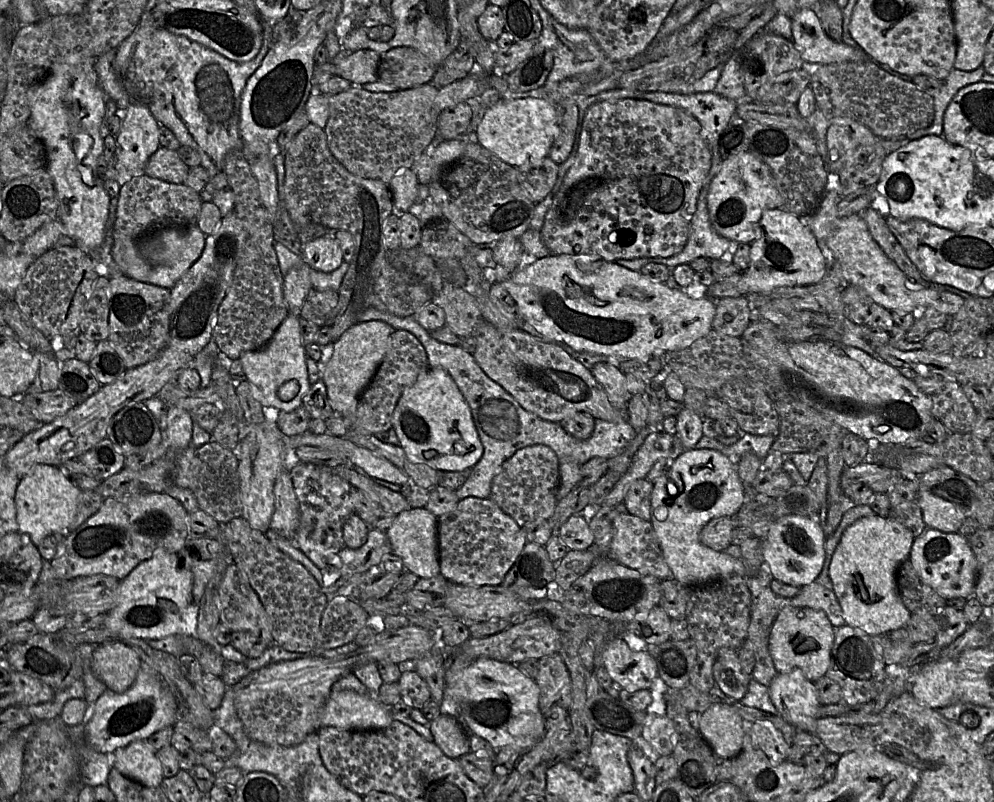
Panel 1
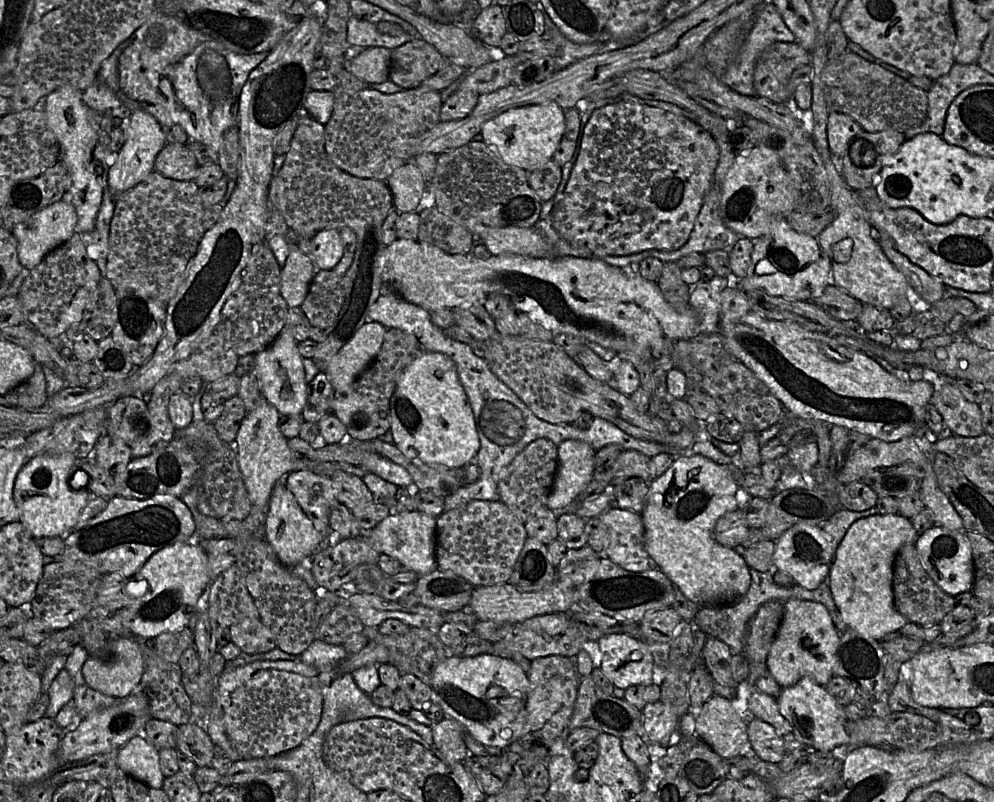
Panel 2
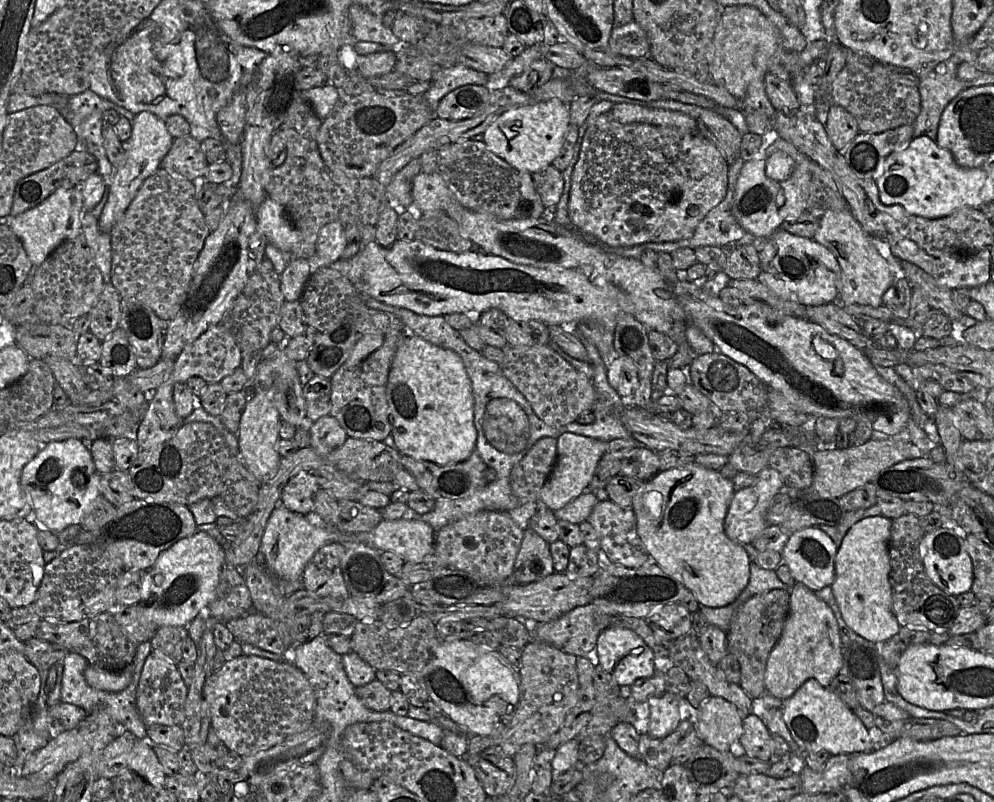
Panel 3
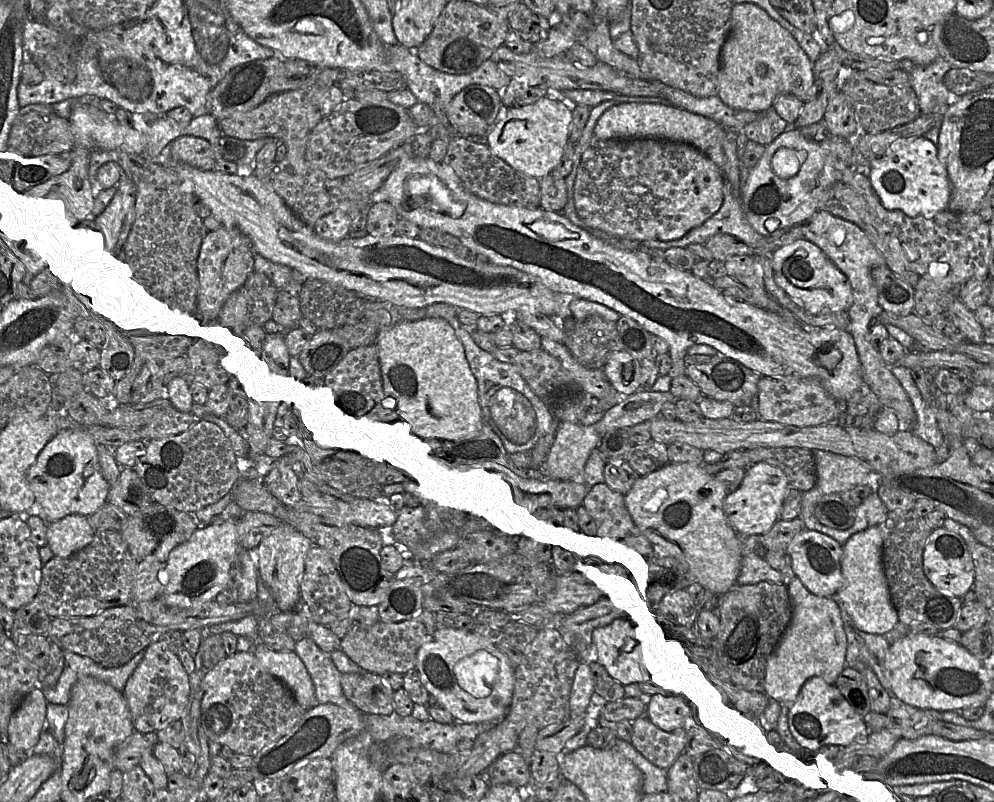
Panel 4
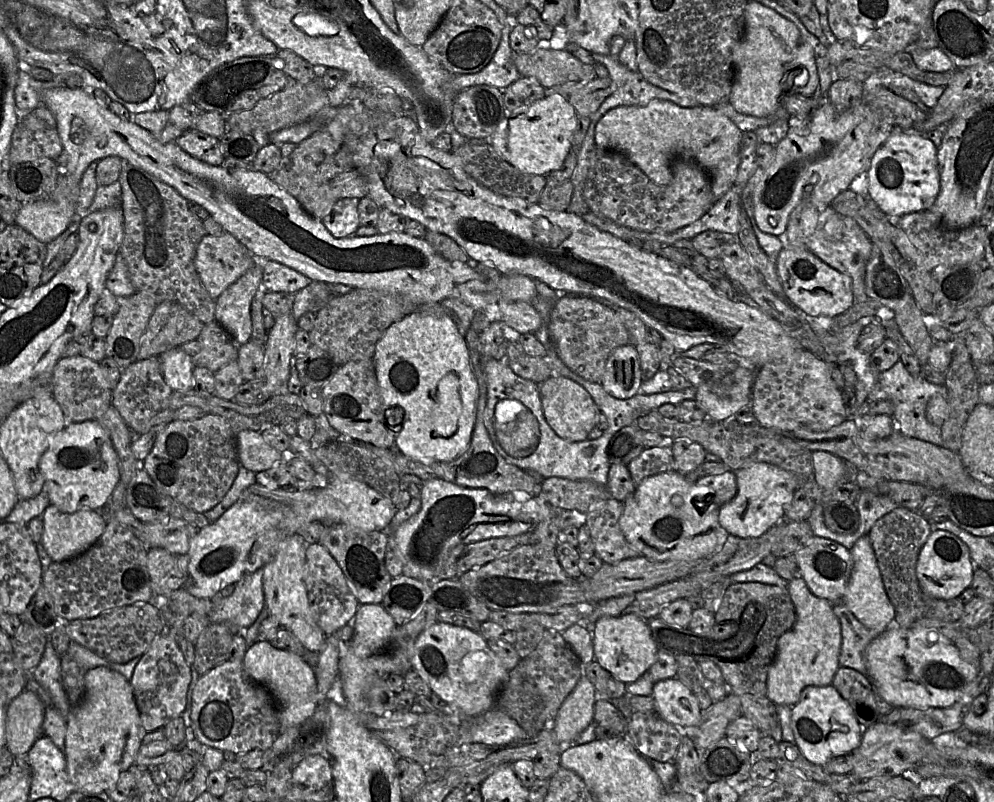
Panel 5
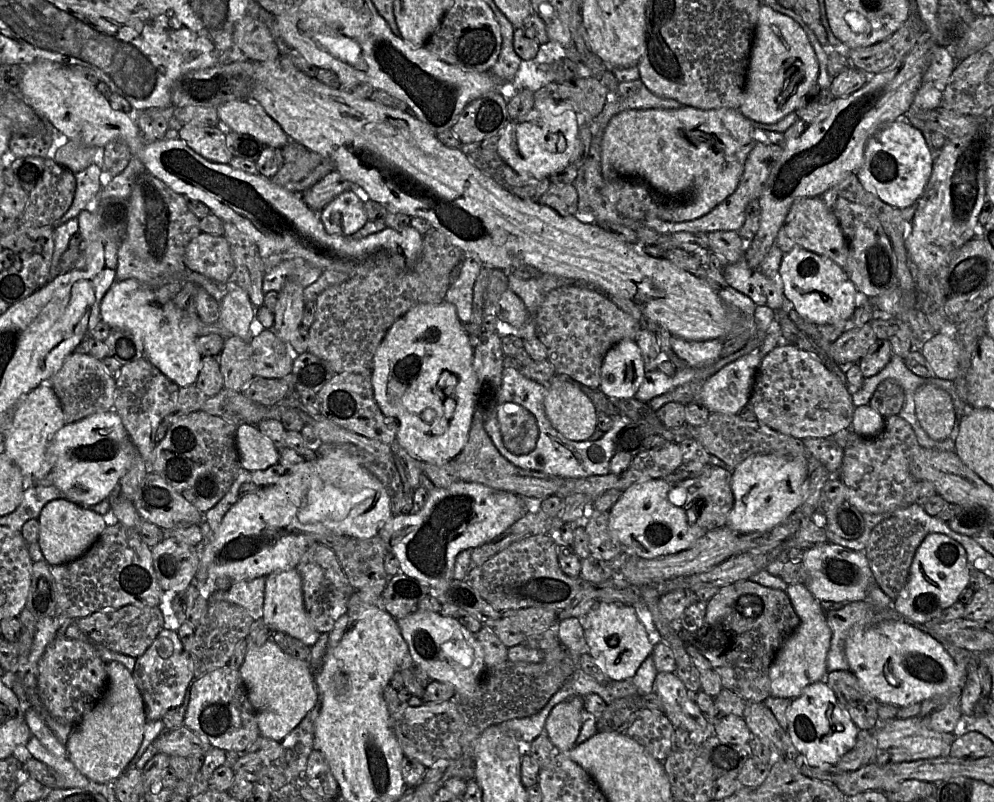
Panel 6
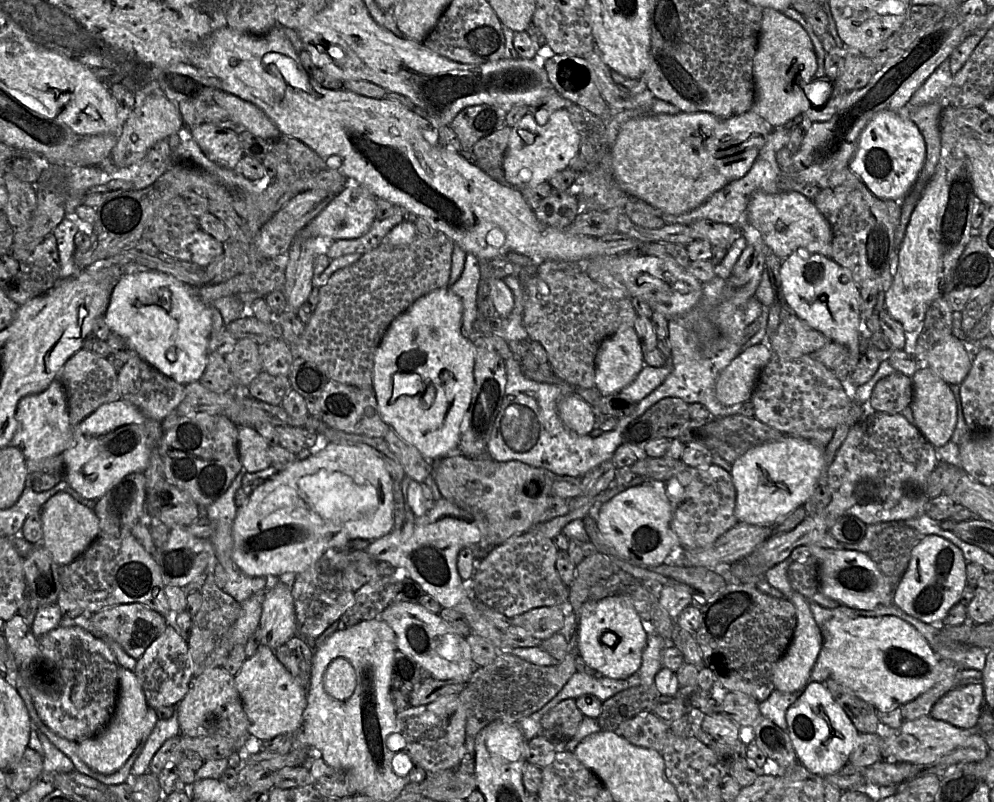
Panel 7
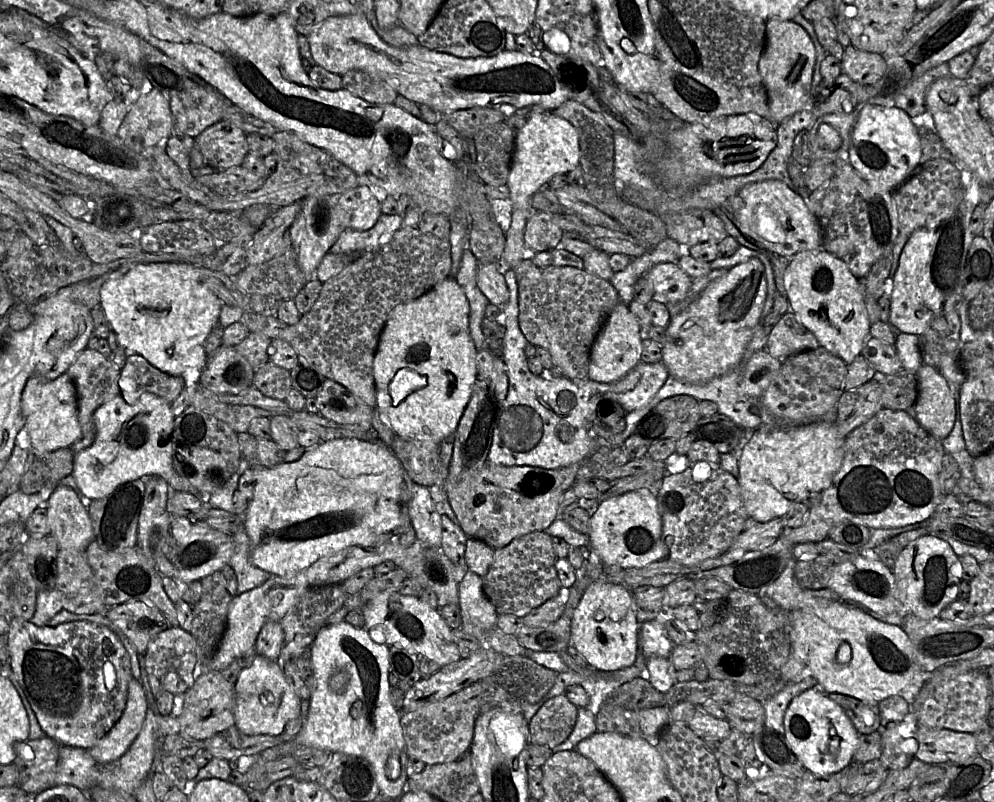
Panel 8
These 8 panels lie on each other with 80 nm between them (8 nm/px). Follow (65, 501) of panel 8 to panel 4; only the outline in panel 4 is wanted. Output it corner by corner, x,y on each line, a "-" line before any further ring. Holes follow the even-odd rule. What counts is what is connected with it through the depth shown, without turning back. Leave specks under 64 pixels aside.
72,514
47,524
47,546
54,556
66,558
91,543
95,534
87,517

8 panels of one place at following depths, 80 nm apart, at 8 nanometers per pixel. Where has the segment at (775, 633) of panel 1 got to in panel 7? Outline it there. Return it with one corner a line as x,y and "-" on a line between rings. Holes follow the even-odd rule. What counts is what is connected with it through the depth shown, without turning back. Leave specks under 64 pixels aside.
796,591
793,592
789,600
795,608
796,626
786,652
777,661
773,669
775,689
786,693
803,691
809,682
811,671
823,645
823,630
813,617
809,600

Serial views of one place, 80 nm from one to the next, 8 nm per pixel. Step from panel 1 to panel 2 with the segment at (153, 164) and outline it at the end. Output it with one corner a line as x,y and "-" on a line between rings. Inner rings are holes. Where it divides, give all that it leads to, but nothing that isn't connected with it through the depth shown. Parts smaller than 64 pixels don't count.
166,144
158,153
154,171
166,178
178,181
193,181
199,165
186,144

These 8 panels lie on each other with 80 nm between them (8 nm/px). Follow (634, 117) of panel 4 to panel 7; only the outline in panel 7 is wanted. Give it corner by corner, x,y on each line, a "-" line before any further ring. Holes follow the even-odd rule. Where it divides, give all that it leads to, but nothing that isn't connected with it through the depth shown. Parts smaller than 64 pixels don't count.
747,111
744,114
735,115
731,117
718,117
708,112
683,112
674,115
669,114
655,114
647,113
643,116
633,118
625,122
611,148
611,166
613,176
616,184
620,185
627,192
636,195
638,198
647,202
652,206
660,215
680,215
699,207
706,200
708,200
715,192
722,189
730,182
742,178
751,169
755,162
760,150
766,144
768,135
775,129
764,119
752,111

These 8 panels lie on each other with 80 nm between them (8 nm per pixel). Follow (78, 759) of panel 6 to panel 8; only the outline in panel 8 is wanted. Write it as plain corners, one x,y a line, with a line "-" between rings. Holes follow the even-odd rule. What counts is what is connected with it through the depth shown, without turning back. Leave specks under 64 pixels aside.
132,678
128,686
123,714
108,734
88,751
98,763
119,759
139,734
147,712
145,692
141,682

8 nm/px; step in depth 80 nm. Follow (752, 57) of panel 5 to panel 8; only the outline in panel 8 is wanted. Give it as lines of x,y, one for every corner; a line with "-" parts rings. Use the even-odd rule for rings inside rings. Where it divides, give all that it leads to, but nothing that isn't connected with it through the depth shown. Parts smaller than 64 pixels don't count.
772,18
766,21
765,26
766,43
758,70
767,91
771,118
780,124
808,107
816,52
806,30
794,21

